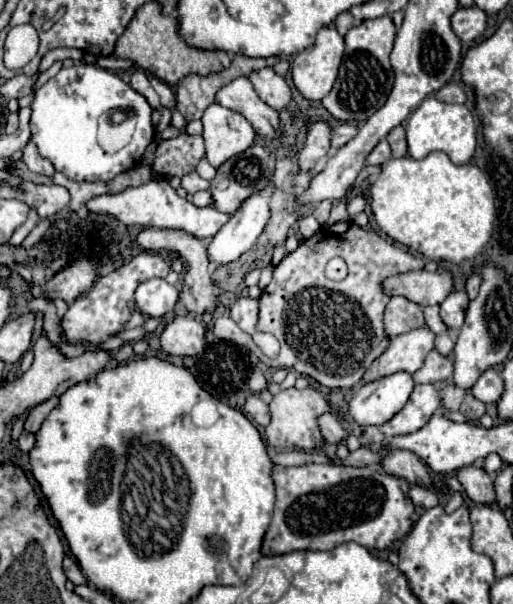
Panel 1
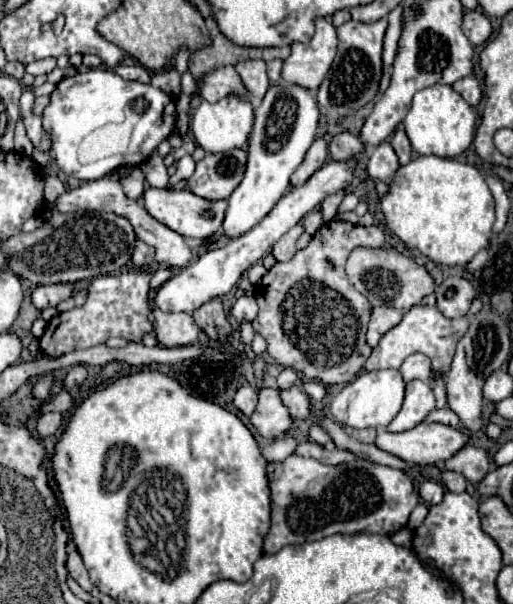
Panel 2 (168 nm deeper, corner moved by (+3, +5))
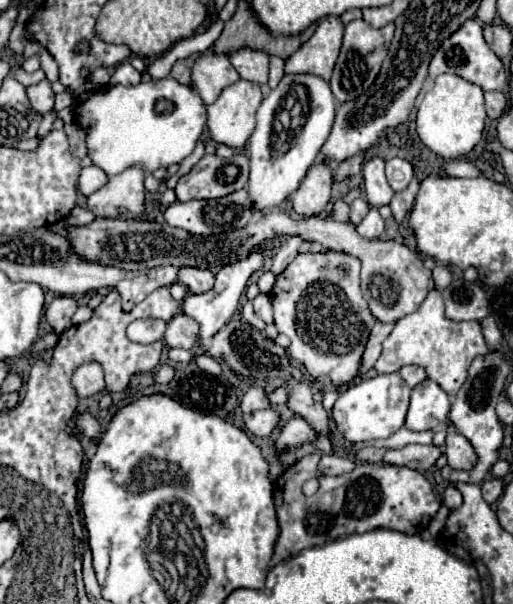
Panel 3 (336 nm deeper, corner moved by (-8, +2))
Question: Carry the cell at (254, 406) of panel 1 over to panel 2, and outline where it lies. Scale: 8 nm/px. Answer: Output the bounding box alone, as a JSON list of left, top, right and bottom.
[233,382,257,416]

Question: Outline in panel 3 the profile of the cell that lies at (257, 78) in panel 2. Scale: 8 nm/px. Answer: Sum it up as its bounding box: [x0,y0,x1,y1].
[228,47,268,87]

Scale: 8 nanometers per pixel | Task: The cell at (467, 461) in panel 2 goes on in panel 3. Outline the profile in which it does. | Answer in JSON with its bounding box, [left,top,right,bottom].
[446,431,476,471]

